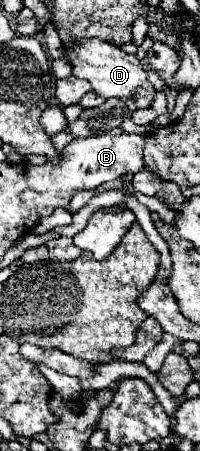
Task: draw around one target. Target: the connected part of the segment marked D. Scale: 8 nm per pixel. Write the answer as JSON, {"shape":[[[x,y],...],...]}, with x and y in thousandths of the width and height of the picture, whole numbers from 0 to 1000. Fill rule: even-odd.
{"shape":[[[370,86],[350,91],[350,104],[330,104],[320,95],[310,104],[320,104],[320,122],[340,140],[360,144],[360,166],[450,180],[460,197],[530,220],[650,215],[730,180],[730,162],[690,126],[600,113],[600,104],[560,95],[530,95],[510,86]]]}

